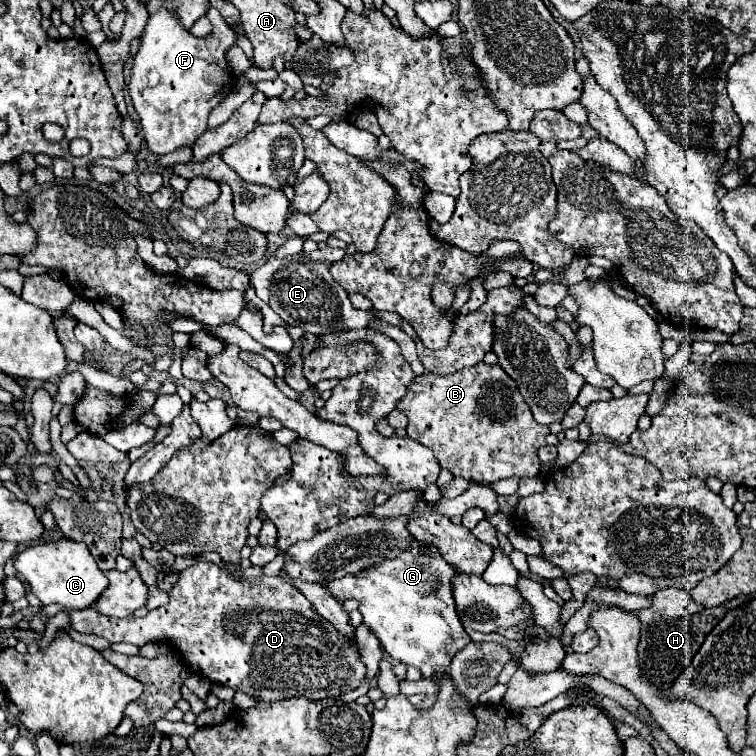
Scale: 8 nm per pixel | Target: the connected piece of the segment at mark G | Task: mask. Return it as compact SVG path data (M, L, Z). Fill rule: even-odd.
M410 536L410 548L396 558L372 564L358 574L348 574L326 584L326 590L344 602L354 598L360 602L364 624L382 642L382 648L398 662L420 668L424 678L434 672L448 672L452 656L470 642L456 612L452 596L452 578L458 574L452 564L446 564L434 544L416 542Z

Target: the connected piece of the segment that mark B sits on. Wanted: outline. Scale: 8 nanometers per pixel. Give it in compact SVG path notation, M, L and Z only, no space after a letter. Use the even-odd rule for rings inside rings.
M476 364L466 368L464 372L454 374L432 374L426 372L416 376L412 388L408 388L406 396L396 406L406 414L408 426L406 432L412 440L432 448L436 460L442 468L450 470L454 476L472 478L476 482L496 482L500 478L530 478L540 472L538 448L546 444L546 436L550 434L548 426L538 424L522 398L516 382L500 368L500 364Z

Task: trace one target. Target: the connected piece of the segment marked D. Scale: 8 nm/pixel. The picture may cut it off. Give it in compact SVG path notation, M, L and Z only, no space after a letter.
M196 562L188 570L180 572L178 582L172 586L168 594L170 602L166 606L150 610L144 618L126 616L120 620L102 616L94 612L94 608L78 612L72 610L72 628L78 632L102 636L110 642L128 642L138 648L148 642L166 642L182 656L182 662L192 672L202 674L210 682L234 688L236 692L246 692L248 696L262 702L286 698L332 698L336 694L342 694L344 690L356 688L364 678L366 666L360 660L360 652L354 640L344 636L324 616L320 616L316 608L308 604L306 596L298 592L292 584L284 582L280 576L262 576L258 584L250 584L230 574L222 574L220 568L212 562Z

